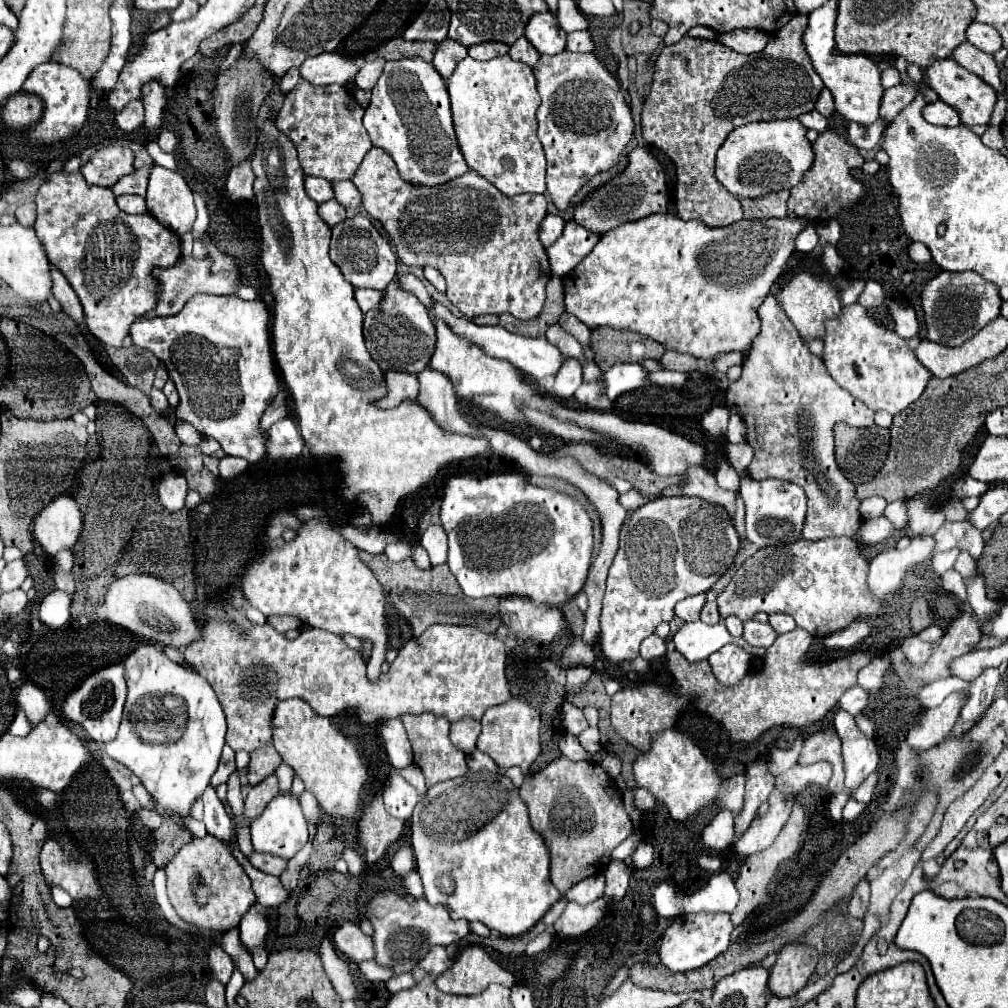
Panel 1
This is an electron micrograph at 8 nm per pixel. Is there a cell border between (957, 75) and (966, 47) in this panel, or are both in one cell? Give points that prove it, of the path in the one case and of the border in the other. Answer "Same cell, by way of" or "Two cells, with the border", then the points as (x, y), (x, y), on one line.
Two cells, with the border (952, 57), (963, 68), (966, 68), (970, 73), (975, 74), (975, 76), (989, 84), (999, 96)

